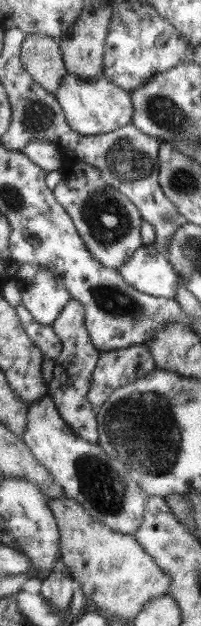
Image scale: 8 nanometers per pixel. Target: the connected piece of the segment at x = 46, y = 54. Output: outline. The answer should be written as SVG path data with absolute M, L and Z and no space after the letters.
M41 33L23 37L19 58L24 71L37 86L55 94L67 74L57 40Z

